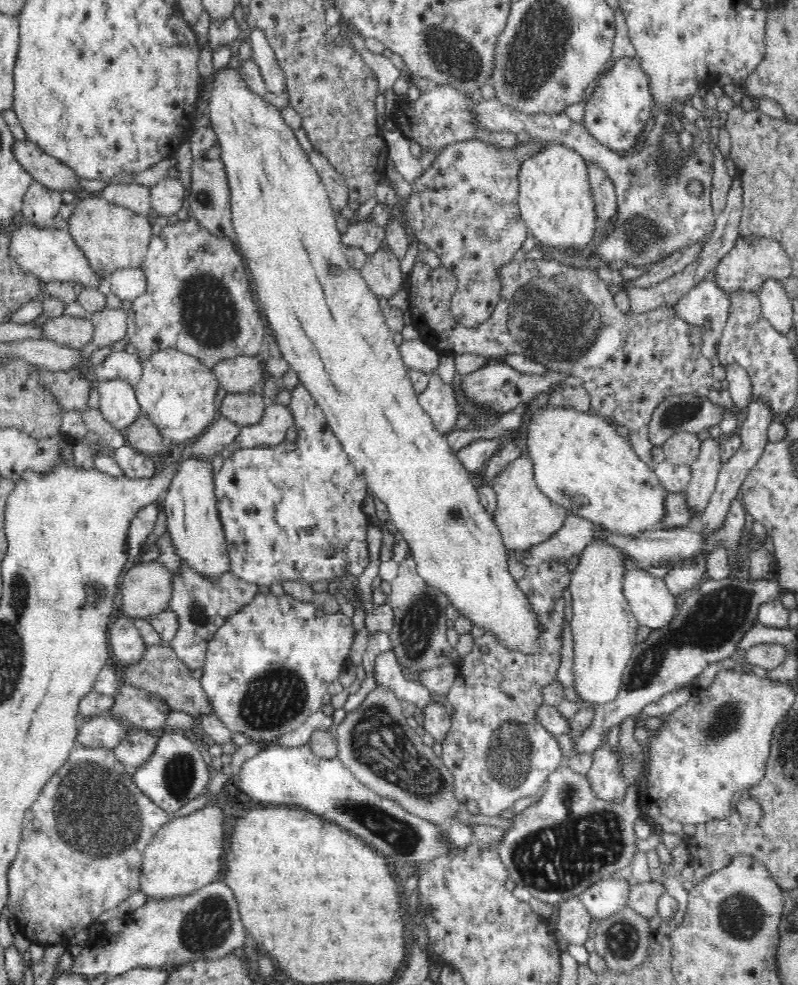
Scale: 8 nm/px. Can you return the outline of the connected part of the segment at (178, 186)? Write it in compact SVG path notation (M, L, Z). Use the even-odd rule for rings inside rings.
M164 178L151 188L152 207L162 217L176 215L184 206L187 196L180 180Z

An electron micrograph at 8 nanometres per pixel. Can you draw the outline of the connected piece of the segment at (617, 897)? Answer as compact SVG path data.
M606 877L595 882L580 895L587 911L596 918L606 918L621 907L626 906L630 886L626 879Z

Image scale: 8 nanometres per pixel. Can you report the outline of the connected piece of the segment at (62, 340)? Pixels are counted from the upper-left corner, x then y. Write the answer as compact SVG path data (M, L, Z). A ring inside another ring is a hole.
M91 314L85 318L61 315L46 323L45 332L47 332L48 339L55 340L58 344L82 349L93 339L95 327Z

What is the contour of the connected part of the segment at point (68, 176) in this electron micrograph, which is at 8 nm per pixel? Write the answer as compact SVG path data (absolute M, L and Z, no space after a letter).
M17 141L13 151L24 169L45 188L60 194L73 192L78 197L85 195L80 176L66 163L45 153L32 141Z

